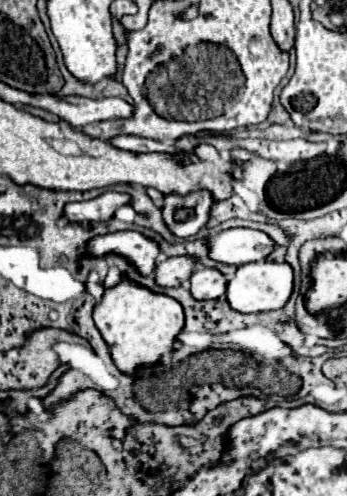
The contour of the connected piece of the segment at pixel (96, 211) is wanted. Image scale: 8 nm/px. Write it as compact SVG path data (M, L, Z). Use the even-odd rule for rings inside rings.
M108 190L108 192L100 194L98 198L88 200L88 202L68 202L64 206L64 218L68 218L72 224L104 222L104 220L112 218L116 208L120 208L128 202L130 202L128 194Z

